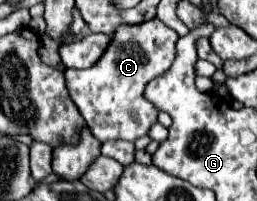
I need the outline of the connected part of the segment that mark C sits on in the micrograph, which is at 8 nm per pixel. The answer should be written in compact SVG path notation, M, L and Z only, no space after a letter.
M158 18L138 24L138 26L120 26L114 34L112 44L108 46L104 56L98 60L98 64L94 64L92 68L86 68L86 70L66 70L64 72L66 88L70 90L70 98L78 106L78 110L84 116L94 138L98 138L100 142L108 142L108 140L136 142L138 138L148 136L150 126L158 122L158 108L150 100L144 98L144 88L154 76L160 76L162 72L166 72L170 68L170 64L176 56L176 50L174 50L176 40L178 40L178 34L172 28L158 22Z

